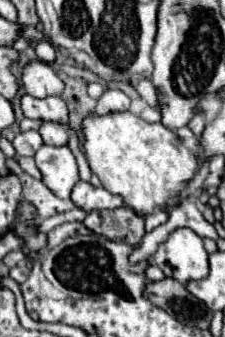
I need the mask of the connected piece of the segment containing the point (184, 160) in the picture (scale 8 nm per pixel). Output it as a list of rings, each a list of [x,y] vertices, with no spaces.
[[[128,110],[86,116],[82,132],[90,170],[108,192],[122,196],[124,204],[142,216],[154,208],[168,210],[174,206],[198,170],[196,156],[178,140],[176,132],[168,130],[162,122],[150,124]]]

